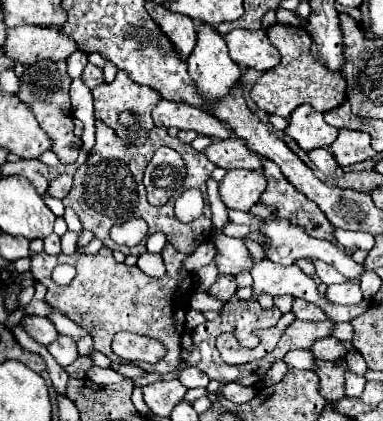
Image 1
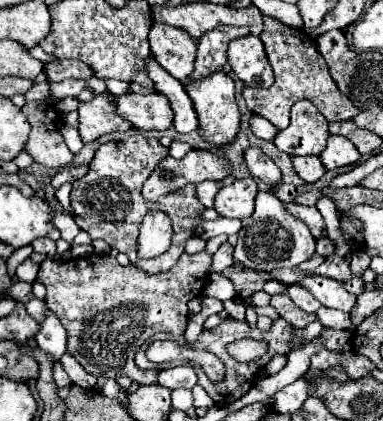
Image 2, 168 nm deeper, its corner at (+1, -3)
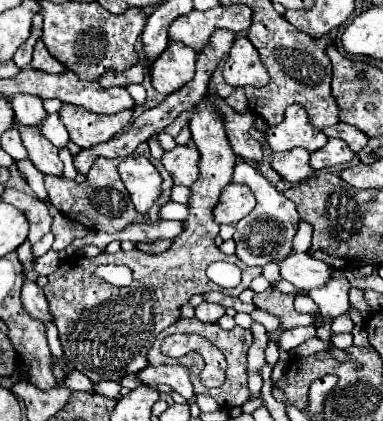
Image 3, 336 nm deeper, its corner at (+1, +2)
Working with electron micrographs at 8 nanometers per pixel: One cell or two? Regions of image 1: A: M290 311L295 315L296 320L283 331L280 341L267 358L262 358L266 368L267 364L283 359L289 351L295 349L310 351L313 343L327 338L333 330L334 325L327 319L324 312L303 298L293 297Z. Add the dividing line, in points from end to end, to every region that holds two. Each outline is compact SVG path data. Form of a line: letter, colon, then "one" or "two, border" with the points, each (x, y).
A: two, border (296, 319), (312, 320), (327, 320)

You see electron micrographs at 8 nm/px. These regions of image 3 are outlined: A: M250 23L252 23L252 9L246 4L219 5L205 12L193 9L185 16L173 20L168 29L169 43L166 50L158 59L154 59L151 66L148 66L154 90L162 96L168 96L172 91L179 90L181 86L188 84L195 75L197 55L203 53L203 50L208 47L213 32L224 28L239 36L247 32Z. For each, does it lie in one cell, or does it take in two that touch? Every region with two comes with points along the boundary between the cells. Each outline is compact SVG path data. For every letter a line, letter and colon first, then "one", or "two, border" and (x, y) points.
A: two, border (169, 41), (179, 41), (197, 54)

